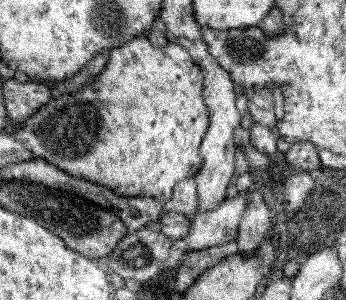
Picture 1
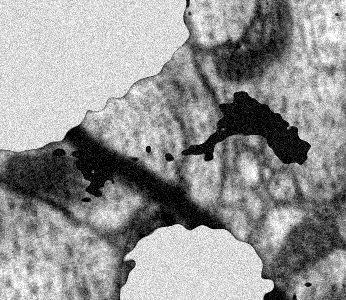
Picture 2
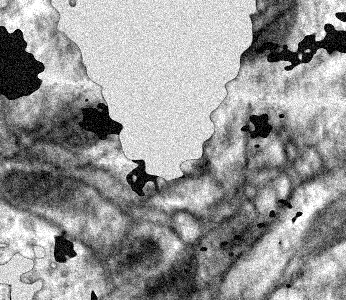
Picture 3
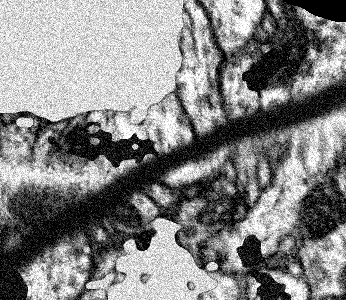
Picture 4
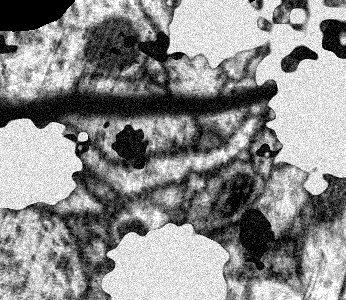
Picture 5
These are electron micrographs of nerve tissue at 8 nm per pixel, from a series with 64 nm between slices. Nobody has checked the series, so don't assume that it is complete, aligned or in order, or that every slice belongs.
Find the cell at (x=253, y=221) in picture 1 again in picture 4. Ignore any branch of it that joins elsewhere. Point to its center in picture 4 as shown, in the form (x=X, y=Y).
(x=246, y=165)

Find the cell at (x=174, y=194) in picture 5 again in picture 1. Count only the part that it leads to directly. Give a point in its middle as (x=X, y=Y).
(x=175, y=226)

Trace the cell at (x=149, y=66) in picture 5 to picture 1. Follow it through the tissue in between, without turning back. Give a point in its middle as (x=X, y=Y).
(x=157, y=36)

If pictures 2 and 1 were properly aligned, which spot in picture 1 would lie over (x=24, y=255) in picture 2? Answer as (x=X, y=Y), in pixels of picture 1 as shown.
(x=23, y=272)

